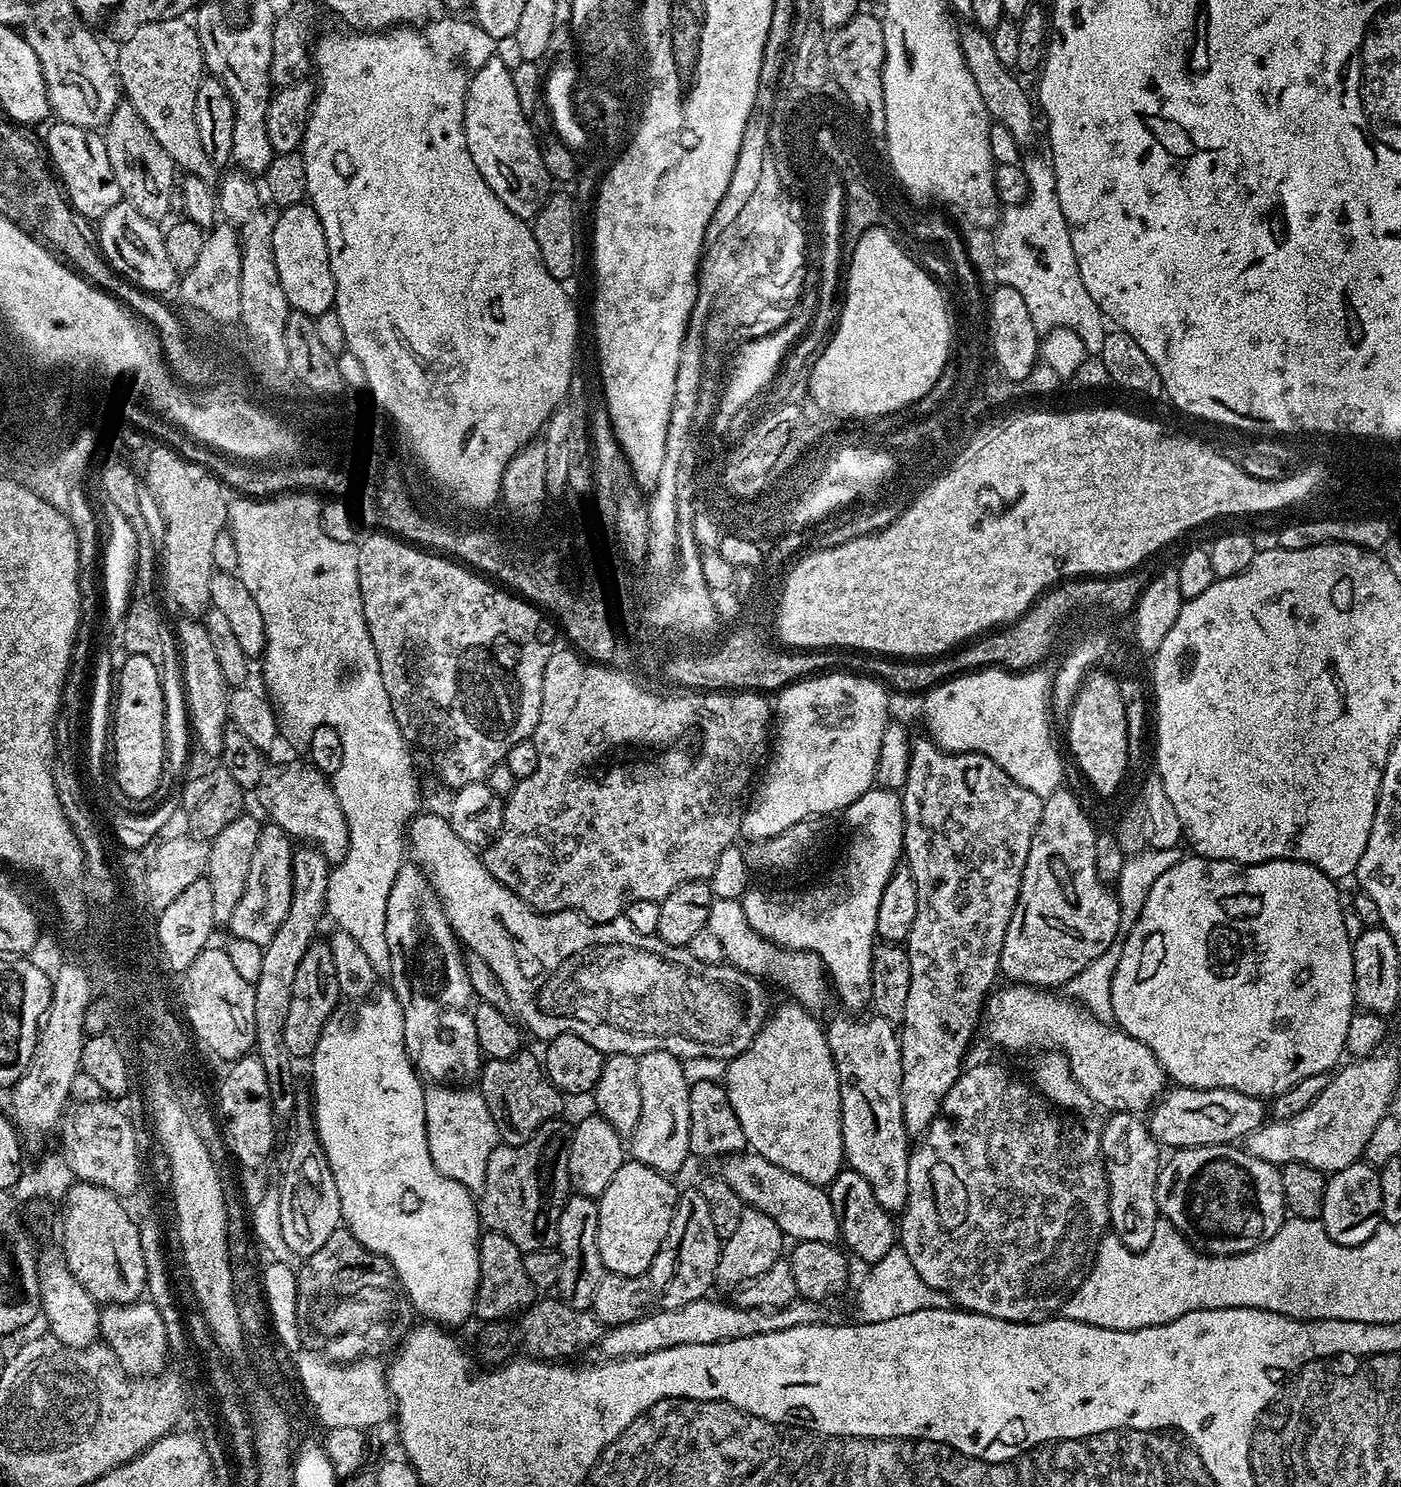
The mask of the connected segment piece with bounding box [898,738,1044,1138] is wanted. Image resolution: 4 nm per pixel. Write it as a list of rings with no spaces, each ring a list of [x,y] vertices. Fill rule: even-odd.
[[[919,738],[912,741],[912,757],[910,770],[906,774],[906,782],[902,789],[900,801],[904,811],[904,851],[903,859],[906,867],[912,871],[914,886],[918,890],[918,914],[914,914],[914,926],[910,926],[910,934],[906,941],[908,957],[910,958],[910,994],[906,994],[906,1010],[904,1019],[898,1024],[898,1039],[900,1042],[900,1057],[902,1058],[902,1118],[909,1137],[920,1138],[928,1131],[936,1116],[941,1115],[945,1097],[957,1087],[962,1076],[960,1063],[968,1052],[968,1043],[976,1032],[976,1023],[981,1023],[986,1001],[998,980],[1000,970],[1000,955],[1002,942],[1006,938],[1006,926],[1010,926],[1010,918],[1014,914],[1016,899],[1020,893],[1022,874],[1026,866],[1026,854],[1030,854],[1030,842],[1034,838],[1034,830],[1042,818],[1044,802],[1042,797],[1026,790],[1026,786],[1018,786],[1002,766],[998,766],[990,758],[977,752],[946,752],[935,740]]]

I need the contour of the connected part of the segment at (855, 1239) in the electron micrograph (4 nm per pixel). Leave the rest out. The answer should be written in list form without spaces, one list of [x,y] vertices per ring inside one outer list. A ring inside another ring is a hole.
[[[841,1170],[832,1179],[827,1194],[832,1199],[834,1214],[840,1223],[843,1247],[853,1257],[856,1255],[858,1259],[865,1260],[865,1265],[868,1266],[886,1258],[886,1254],[897,1243],[898,1228],[893,1217],[886,1210],[882,1210],[882,1206],[878,1204],[878,1198],[874,1198],[874,1190],[870,1190],[870,1182],[866,1182],[862,1174],[851,1170]]]

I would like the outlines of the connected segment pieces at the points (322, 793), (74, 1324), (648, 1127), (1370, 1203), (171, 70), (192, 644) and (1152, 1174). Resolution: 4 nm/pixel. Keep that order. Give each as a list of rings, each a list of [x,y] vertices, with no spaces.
[[[301,760],[265,766],[262,778],[258,778],[254,796],[264,807],[267,819],[278,825],[289,838],[319,848],[329,865],[338,865],[348,849],[348,827],[342,806],[334,794],[329,777],[312,767],[311,763]]]
[[[40,1252],[36,1258],[36,1269],[40,1279],[40,1305],[41,1313],[48,1322],[49,1333],[66,1345],[88,1347],[95,1343],[99,1337],[100,1306],[89,1295],[88,1291],[70,1274],[59,1255],[52,1252]]]
[[[662,1050],[643,1052],[639,1056],[642,1114],[638,1118],[638,1126],[630,1134],[631,1159],[665,1174],[673,1174],[690,1159],[690,1083],[686,1077],[680,1080],[684,1066],[676,1068],[676,1059]]]
[[[1357,1162],[1346,1166],[1346,1170],[1331,1173],[1326,1180],[1326,1194],[1322,1198],[1319,1221],[1326,1234],[1342,1246],[1358,1246],[1378,1230],[1382,1222],[1382,1186],[1380,1173],[1367,1162]]]
[[[185,20],[152,21],[140,26],[119,45],[120,53],[114,56],[114,67],[127,103],[131,104],[138,118],[150,126],[150,134],[158,138],[158,146],[170,154],[177,169],[212,182],[217,179],[218,168],[202,150],[194,118],[196,88],[206,75],[204,55],[195,27]]]
[[[182,618],[178,626],[175,625],[174,635],[177,641],[178,655],[181,662],[181,680],[184,686],[185,707],[188,713],[189,729],[191,730],[195,745],[196,742],[201,750],[212,756],[219,757],[222,750],[222,738],[225,737],[225,730],[228,727],[228,693],[230,685],[222,675],[222,668],[215,656],[214,646],[211,645],[210,636],[201,621],[194,618]]]
[[[1112,1112],[1109,1117],[1108,1121],[1103,1121],[1100,1129],[1100,1149],[1108,1175],[1110,1230],[1131,1252],[1144,1252],[1150,1244],[1150,1238],[1154,1236],[1154,1226],[1158,1219],[1155,1184],[1162,1167],[1161,1161],[1156,1161],[1158,1141],[1137,1113]]]

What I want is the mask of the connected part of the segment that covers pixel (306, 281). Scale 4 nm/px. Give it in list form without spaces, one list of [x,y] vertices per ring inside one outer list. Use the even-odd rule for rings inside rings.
[[[307,202],[281,208],[278,215],[280,217],[272,220],[272,249],[274,266],[278,266],[278,282],[282,282],[282,294],[286,294],[289,309],[319,318],[336,302],[336,283],[330,270],[322,222]]]

